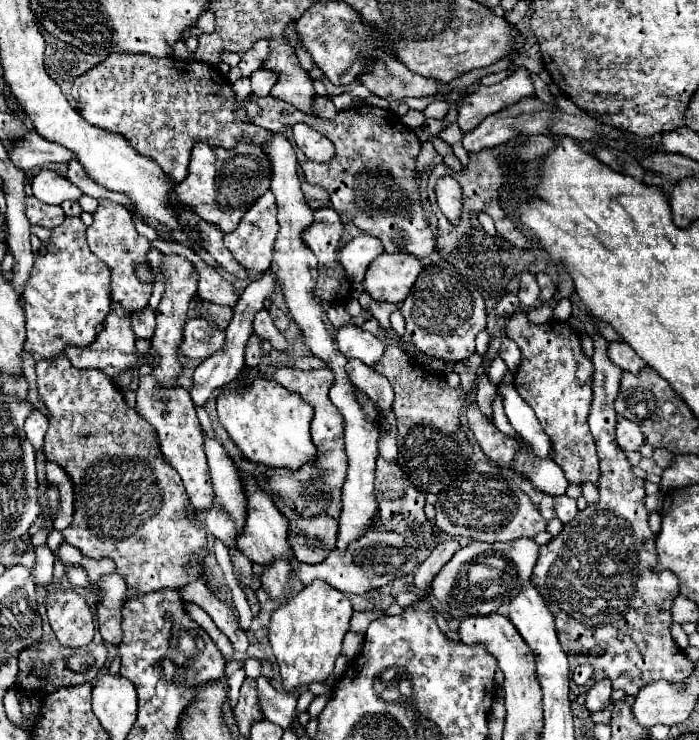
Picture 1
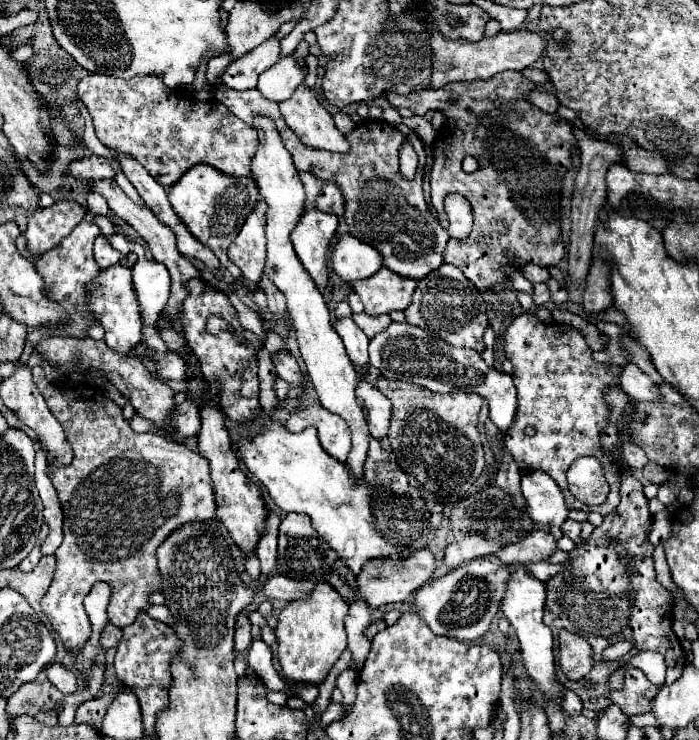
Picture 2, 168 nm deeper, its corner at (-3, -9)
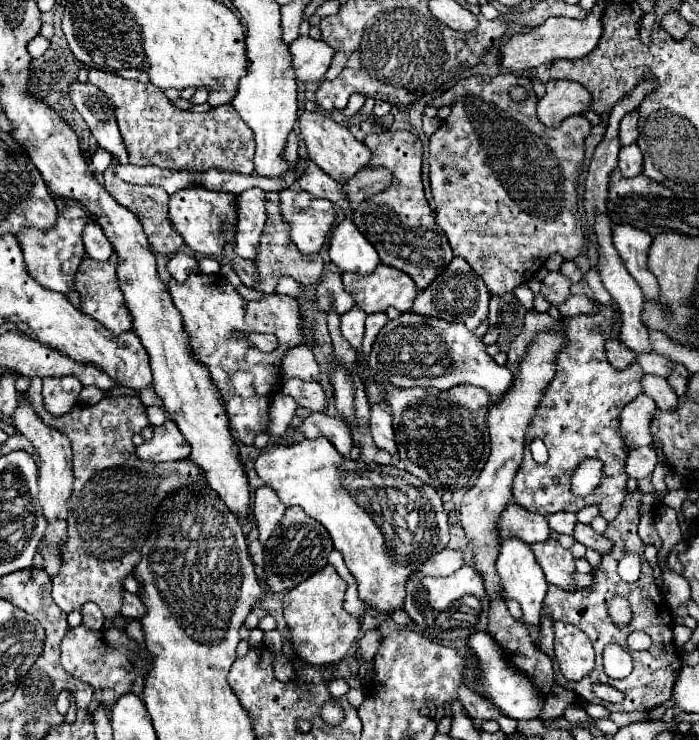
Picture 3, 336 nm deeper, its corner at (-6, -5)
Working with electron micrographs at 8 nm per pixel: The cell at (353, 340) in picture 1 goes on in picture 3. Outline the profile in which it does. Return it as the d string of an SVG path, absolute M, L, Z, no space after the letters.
M352 307L348 313L340 315L340 331L344 339L352 345L352 349L360 349L364 337L364 317L366 313L358 307Z

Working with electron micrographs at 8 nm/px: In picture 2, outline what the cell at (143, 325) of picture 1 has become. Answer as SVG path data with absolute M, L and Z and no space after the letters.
M117 233L111 237L106 237L106 239L111 243L112 247L121 253L121 265L126 266L129 253L137 255L137 263L133 265L133 287L135 287L135 293L137 293L137 299L139 299L139 307L141 307L141 317L143 317L143 341L141 343L145 343L145 345L149 345L149 347L153 347L157 351L167 351L165 343L161 341L161 337L159 337L159 333L155 329L159 313L163 311L163 307L165 307L165 303L169 299L171 277L169 277L167 267L157 263L157 261L147 261L144 255L144 247L139 243L130 243Z

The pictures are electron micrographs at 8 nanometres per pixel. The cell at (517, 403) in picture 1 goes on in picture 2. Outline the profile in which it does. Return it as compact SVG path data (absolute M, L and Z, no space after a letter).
M391 323L387 331L371 339L369 363L377 367L387 379L405 379L435 393L467 391L481 395L483 399L487 399L489 419L497 427L501 427L501 431L507 431L515 419L517 395L511 375L487 367L479 351L459 349L449 343L441 343L441 339L429 335L421 327L413 327L409 323Z

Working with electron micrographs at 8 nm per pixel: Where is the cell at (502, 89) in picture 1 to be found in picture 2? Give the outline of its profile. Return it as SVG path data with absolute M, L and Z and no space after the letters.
M535 89L535 91L531 91L529 99L531 99L533 105L537 105L537 107L539 107L541 111L545 111L545 113L557 113L557 109L559 109L557 97L555 97L553 93L549 93L549 91L541 93L541 91Z

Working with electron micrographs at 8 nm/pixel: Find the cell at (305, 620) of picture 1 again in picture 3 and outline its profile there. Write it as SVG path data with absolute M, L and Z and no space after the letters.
M324 567L324 571L318 571L316 575L312 575L312 579L296 585L286 593L284 619L292 637L290 641L294 653L308 665L340 663L348 655L352 643L356 641L360 623L342 609L344 593L346 583L340 579L334 567Z

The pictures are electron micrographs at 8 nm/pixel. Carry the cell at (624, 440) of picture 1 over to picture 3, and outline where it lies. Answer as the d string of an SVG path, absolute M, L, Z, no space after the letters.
M652 447L630 449L628 459L626 459L626 473L634 479L644 479L644 477L652 475L656 463L658 463L658 457Z

